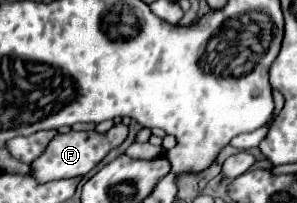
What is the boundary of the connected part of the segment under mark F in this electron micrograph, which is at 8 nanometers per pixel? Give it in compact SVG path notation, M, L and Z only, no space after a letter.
M114 124L106 134L98 134L98 132L68 132L68 134L56 134L50 140L50 146L46 146L46 150L30 164L30 174L34 180L46 184L46 182L54 182L54 180L62 180L62 178L72 178L72 176L84 176L88 174L112 148L120 146L128 136L128 126Z

